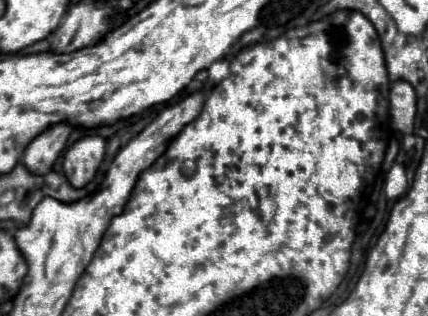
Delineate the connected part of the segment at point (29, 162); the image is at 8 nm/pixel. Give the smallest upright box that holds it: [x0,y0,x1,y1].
[23,121,73,175]

